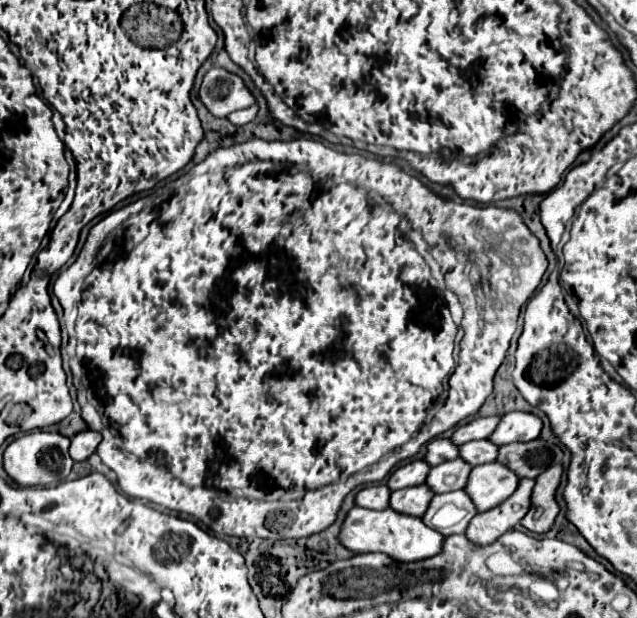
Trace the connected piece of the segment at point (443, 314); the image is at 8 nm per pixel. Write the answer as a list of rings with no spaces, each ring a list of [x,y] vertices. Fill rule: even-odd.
[[[249,139],[231,147],[219,147],[201,163],[197,163],[189,173],[169,183],[165,187],[165,193],[167,195],[147,195],[143,199],[137,199],[101,219],[93,227],[93,231],[89,231],[89,237],[79,257],[75,259],[77,265],[69,265],[55,279],[53,293],[63,305],[65,327],[71,329],[69,361],[75,375],[73,385],[77,387],[77,399],[83,399],[83,407],[89,405],[95,413],[95,421],[87,421],[87,427],[99,429],[99,433],[103,435],[103,441],[97,447],[101,461],[115,471],[117,483],[125,495],[147,499],[177,513],[187,513],[207,525],[215,535],[263,537],[277,541],[321,533],[325,527],[337,521],[343,499],[355,487],[381,481],[389,475],[389,471],[377,469],[377,463],[383,457],[389,457],[389,453],[393,453],[395,467],[401,459],[407,459],[399,457],[397,449],[411,441],[413,435],[415,447],[421,449],[425,443],[429,443],[429,439],[445,433],[465,417],[475,415],[493,391],[493,377],[507,355],[518,325],[519,309],[537,289],[547,269],[547,257],[539,247],[539,239],[529,231],[529,227],[525,227],[517,211],[501,207],[483,209],[441,197],[431,191],[418,175],[411,175],[397,163],[363,157],[361,153],[345,155],[324,144],[321,139]],[[359,187],[367,191],[367,209],[359,205],[355,207],[355,201],[359,199]],[[413,238],[422,238],[429,243],[431,255],[441,265],[447,289],[455,291],[465,309],[465,317],[461,321],[463,339],[459,343],[459,359],[453,357],[457,325],[453,323],[443,291],[437,287],[429,265],[415,251],[411,243]],[[429,419],[431,435],[423,437],[421,431]]]

